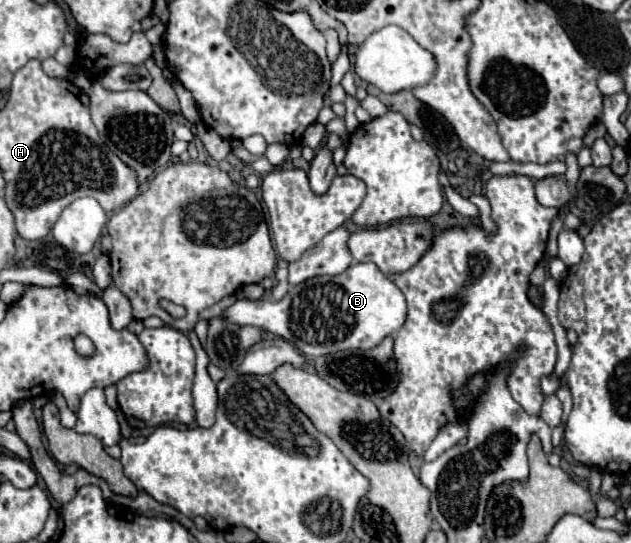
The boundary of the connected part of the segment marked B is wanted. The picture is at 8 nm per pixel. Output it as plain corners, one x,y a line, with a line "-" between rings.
353,263
347,271
333,277
315,277
307,279
287,291
287,295
281,301
235,301
223,317
237,325
253,325
259,329
265,329
273,335
283,337
285,341
291,341
305,357
313,359
319,355
329,355
335,351
345,349
371,349
379,345
385,337
395,335
407,317
407,303
403,293
389,281
387,275
383,275
375,263

